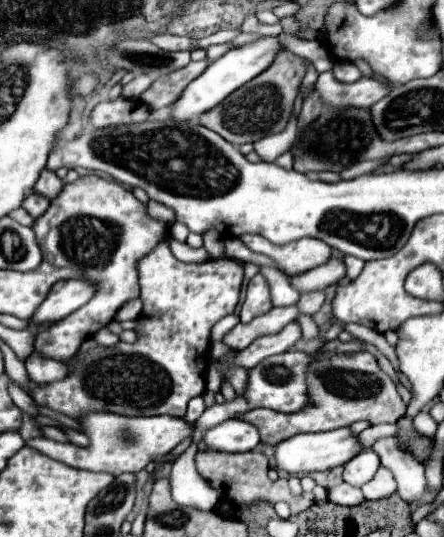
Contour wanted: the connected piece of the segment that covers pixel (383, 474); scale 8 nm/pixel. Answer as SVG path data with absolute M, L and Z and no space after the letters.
M380 466L376 476L362 486L362 492L366 496L366 500L380 500L380 498L388 498L390 494L396 492L396 484L394 484L394 476L388 468Z

